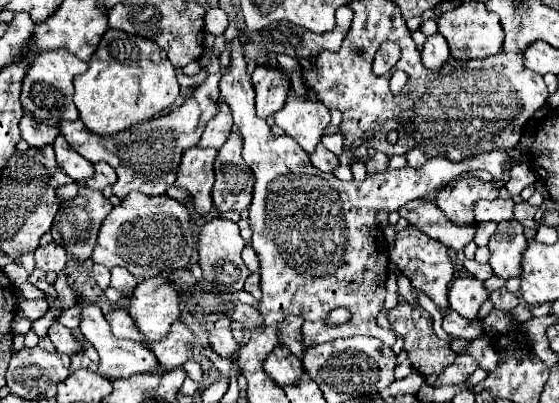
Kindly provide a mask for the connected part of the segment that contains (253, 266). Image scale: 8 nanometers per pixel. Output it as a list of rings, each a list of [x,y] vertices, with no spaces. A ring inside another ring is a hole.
[[[249,244],[243,248],[243,262],[245,262],[249,272],[257,272],[259,270],[259,258],[257,258],[255,250]]]

